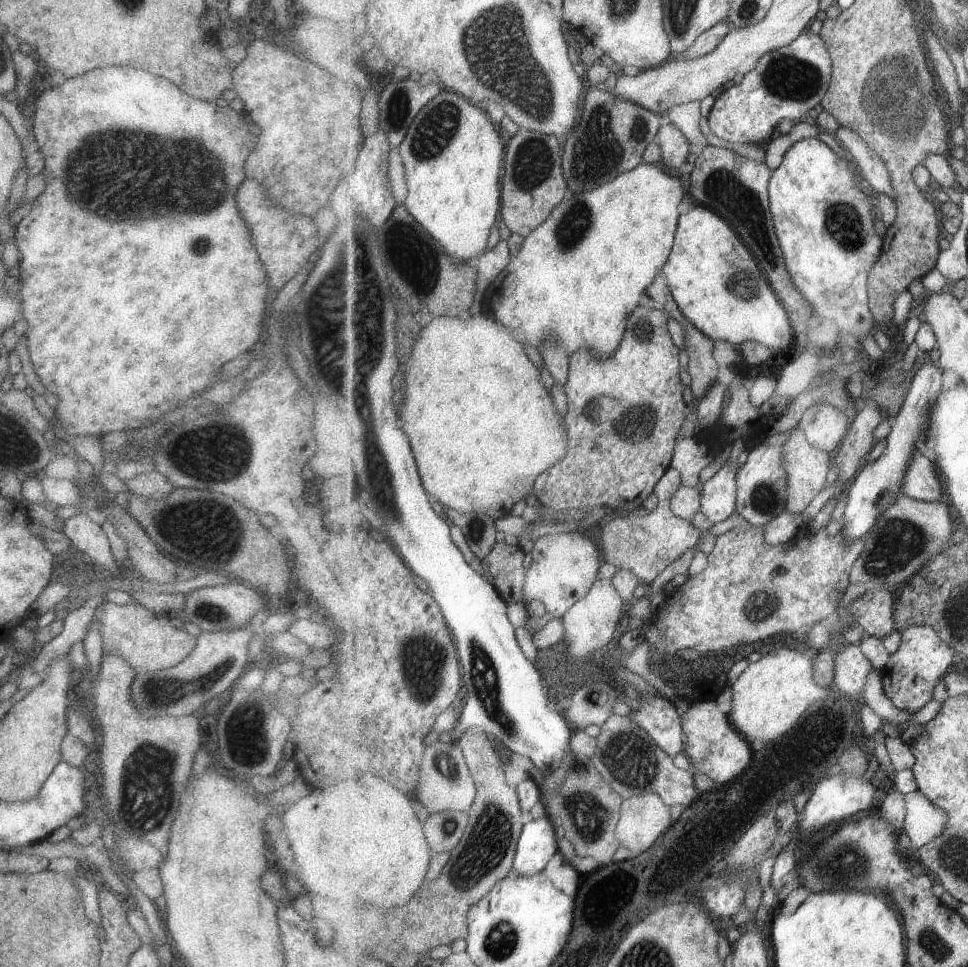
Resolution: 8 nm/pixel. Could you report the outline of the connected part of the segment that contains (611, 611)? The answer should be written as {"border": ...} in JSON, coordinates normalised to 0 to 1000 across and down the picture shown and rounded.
{"border":[[[619,599],[612,609],[596,622],[582,637],[582,647],[585,649],[582,664],[586,678],[594,683],[604,680],[616,671],[631,665],[635,651],[639,651],[639,641],[647,634],[649,624],[639,614],[631,599]]]}

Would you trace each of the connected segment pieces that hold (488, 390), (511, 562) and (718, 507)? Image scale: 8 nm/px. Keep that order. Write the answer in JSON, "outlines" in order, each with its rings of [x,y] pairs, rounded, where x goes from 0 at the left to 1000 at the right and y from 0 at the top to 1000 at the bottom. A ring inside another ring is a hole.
{"outlines":[[[[491,325],[487,328],[451,328],[437,343],[435,343],[435,354],[431,354],[427,362],[427,376],[423,378],[420,385],[420,404],[418,405],[418,420],[414,423],[416,432],[416,445],[427,453],[427,465],[431,465],[431,480],[435,482],[434,488],[438,504],[442,507],[444,513],[459,525],[466,524],[475,531],[499,531],[506,532],[510,537],[517,537],[542,520],[542,517],[551,511],[555,493],[563,489],[563,486],[570,485],[586,469],[586,443],[582,441],[582,432],[577,428],[571,408],[568,403],[563,401],[559,387],[551,372],[544,368],[540,362],[538,353],[532,352],[531,345],[517,334],[513,330],[509,331],[507,327]]],[[[515,557],[507,573],[497,578],[500,596],[505,598],[525,625],[540,623],[541,604],[545,589],[540,585],[542,571],[535,564],[526,564]]],[[[758,476],[748,481],[725,504],[725,529],[735,541],[752,538],[760,529],[762,484]]]]}

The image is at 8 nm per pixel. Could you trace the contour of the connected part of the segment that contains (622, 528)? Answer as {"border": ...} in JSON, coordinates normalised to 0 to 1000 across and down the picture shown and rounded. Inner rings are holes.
{"border":[[[683,515],[677,527],[656,531],[647,536],[624,537],[620,540],[621,553],[617,560],[625,582],[642,588],[650,588],[670,605],[693,581],[708,573],[712,567],[720,567],[722,547],[714,539],[701,536],[694,526],[693,518]]]}

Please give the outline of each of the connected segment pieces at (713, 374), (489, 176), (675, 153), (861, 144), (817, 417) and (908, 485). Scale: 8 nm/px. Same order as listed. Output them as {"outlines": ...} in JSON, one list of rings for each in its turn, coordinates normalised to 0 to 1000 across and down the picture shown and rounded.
{"outlines":[[[[693,302],[687,321],[705,335],[709,343],[708,362],[712,368],[710,383],[715,392],[714,403],[718,415],[724,414],[741,395],[741,387],[743,387],[744,376],[738,367],[739,353],[710,331]]],[[[458,93],[458,97],[454,97],[451,101],[447,101],[435,116],[433,120],[429,122],[420,143],[413,149],[413,158],[416,162],[416,170],[418,171],[418,178],[420,181],[420,188],[423,191],[423,201],[419,207],[420,215],[423,219],[441,237],[443,242],[446,242],[451,246],[451,250],[456,251],[468,267],[471,272],[477,272],[478,270],[487,271],[496,267],[502,257],[503,251],[506,247],[508,236],[511,234],[511,230],[517,230],[515,217],[519,214],[519,192],[520,192],[520,180],[521,180],[521,168],[522,168],[522,151],[520,151],[520,145],[518,145],[518,139],[513,137],[511,128],[507,126],[505,117],[497,114],[495,110],[482,102],[480,98],[474,97],[472,94]]],[[[686,125],[679,146],[683,150],[683,170],[693,174],[711,175],[710,163],[712,156],[716,155],[716,149],[698,128]]],[[[868,131],[862,139],[863,144],[874,157],[883,163],[885,172],[894,180],[895,187],[904,199],[926,205],[920,181],[910,160],[885,137],[877,131]]],[[[858,417],[836,421],[825,434],[834,455],[845,464],[863,472],[877,445],[877,432],[869,422]]],[[[945,469],[940,485],[934,493],[933,511],[938,514],[970,520],[974,515],[975,498],[969,491],[969,484],[956,469]]]]}

